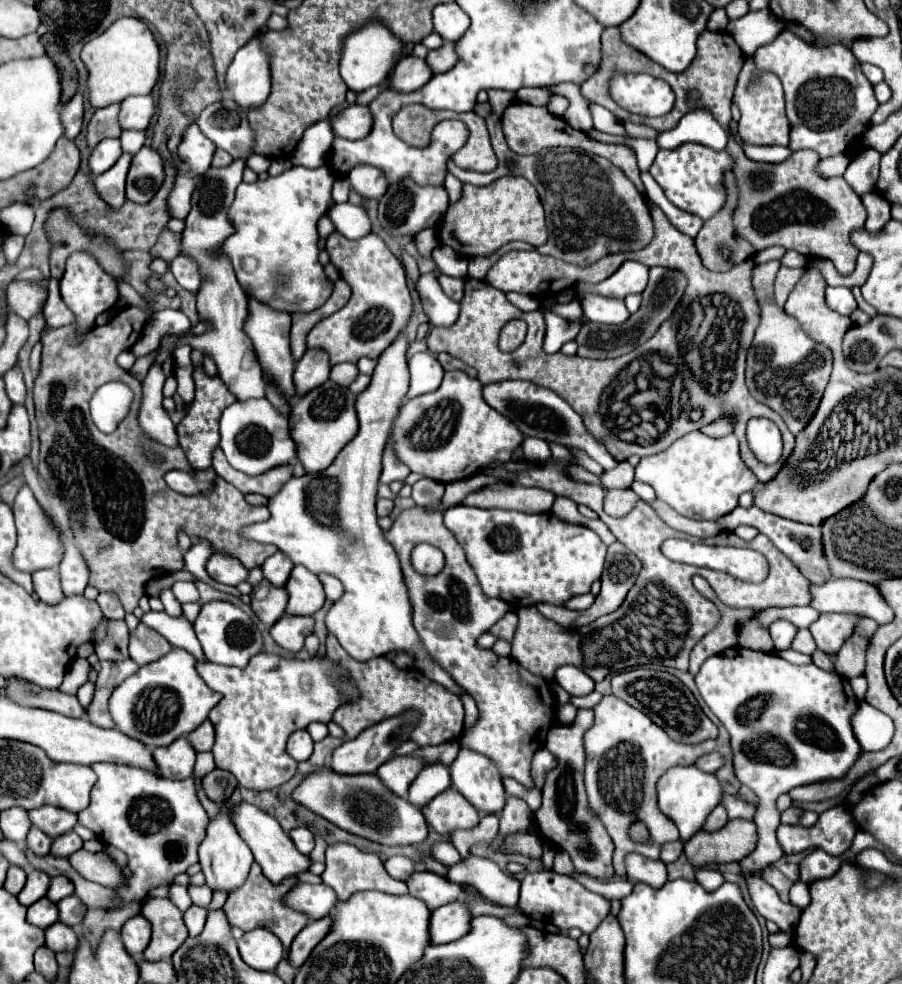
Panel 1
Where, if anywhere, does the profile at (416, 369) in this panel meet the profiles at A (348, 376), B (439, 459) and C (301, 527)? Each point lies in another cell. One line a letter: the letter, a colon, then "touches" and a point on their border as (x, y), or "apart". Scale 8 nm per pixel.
A: apart
B: touches (440, 383)
C: touches (409, 379)

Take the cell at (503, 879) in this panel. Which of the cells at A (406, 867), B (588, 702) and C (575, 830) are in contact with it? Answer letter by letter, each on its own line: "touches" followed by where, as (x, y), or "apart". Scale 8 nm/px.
A: apart
B: apart
C: apart

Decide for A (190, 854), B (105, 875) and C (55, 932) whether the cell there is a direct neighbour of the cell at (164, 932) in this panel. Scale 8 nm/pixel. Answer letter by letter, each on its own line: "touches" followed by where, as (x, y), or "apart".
A: touches (149, 899)
B: apart
C: apart

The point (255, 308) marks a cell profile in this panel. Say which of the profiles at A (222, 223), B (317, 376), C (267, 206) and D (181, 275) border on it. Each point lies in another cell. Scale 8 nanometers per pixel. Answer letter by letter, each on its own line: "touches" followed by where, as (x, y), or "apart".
A: touches (248, 336)
B: touches (292, 380)
C: touches (266, 304)
D: apart

